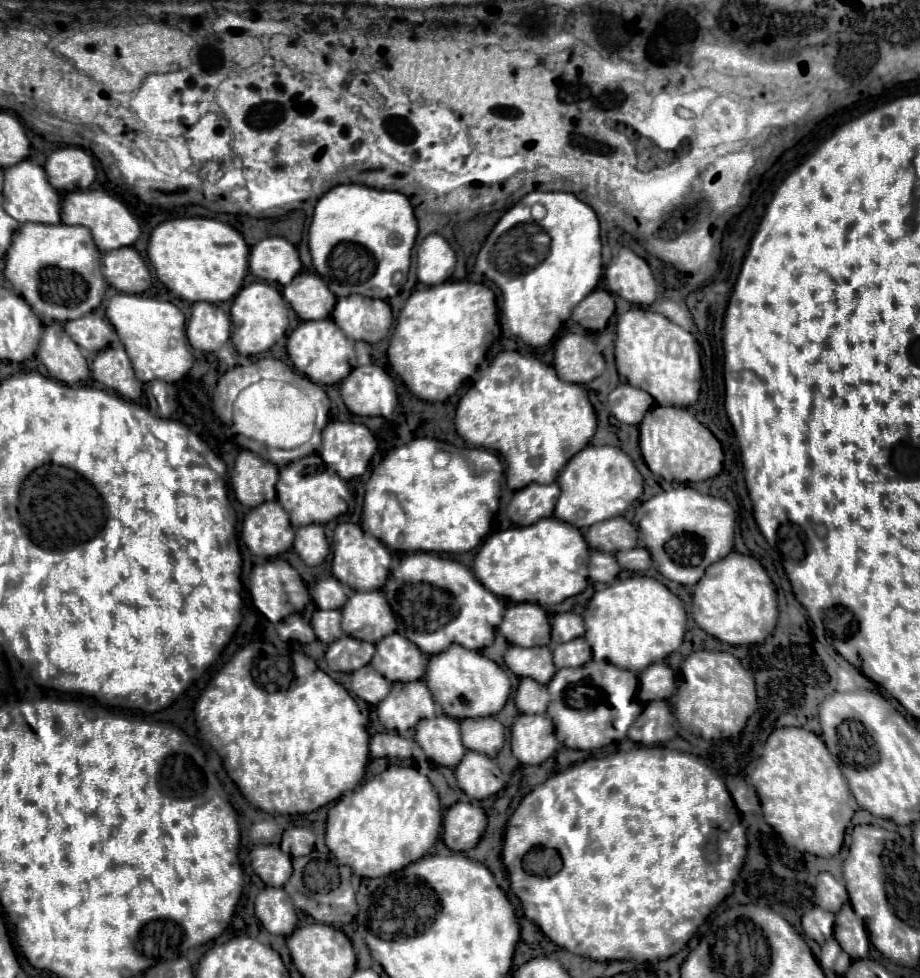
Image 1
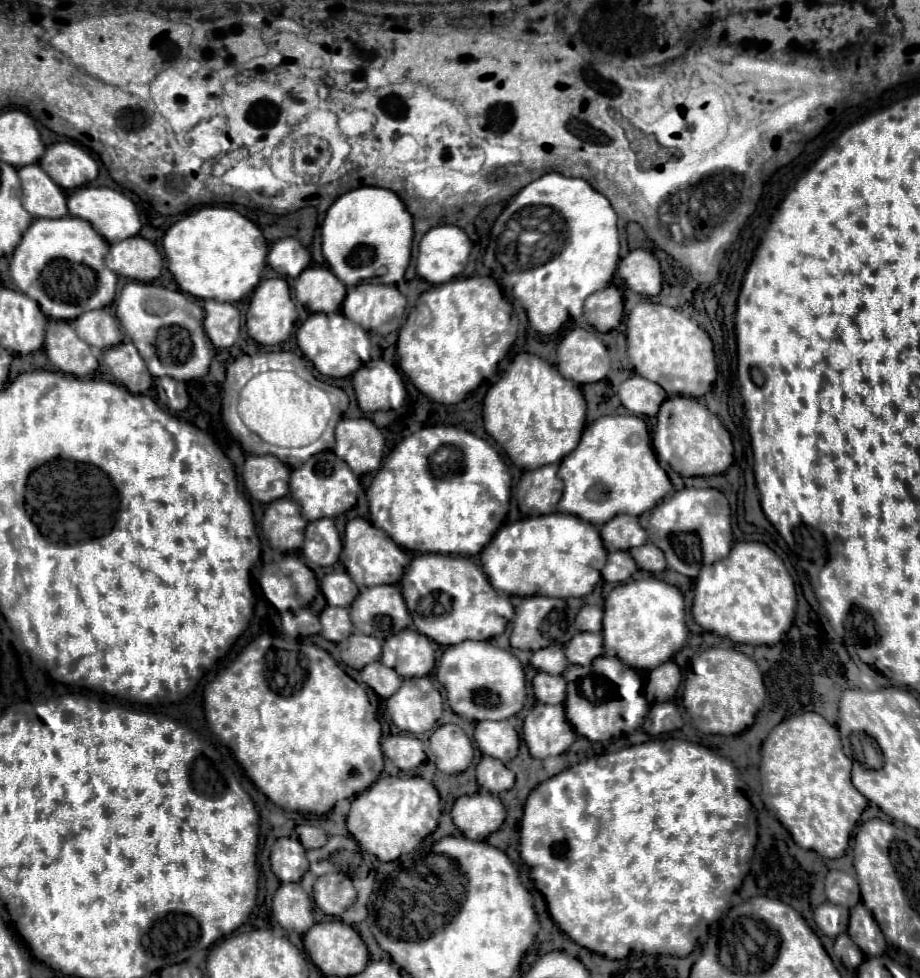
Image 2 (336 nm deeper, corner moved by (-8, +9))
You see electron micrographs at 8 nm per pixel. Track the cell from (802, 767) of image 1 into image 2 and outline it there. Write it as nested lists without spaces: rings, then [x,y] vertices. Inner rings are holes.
[[[802,713],[776,725],[762,745],[760,779],[768,787],[778,821],[790,831],[802,849],[816,851],[826,859],[842,857],[852,829],[868,801],[850,781],[852,759],[842,751],[840,735],[818,713]]]

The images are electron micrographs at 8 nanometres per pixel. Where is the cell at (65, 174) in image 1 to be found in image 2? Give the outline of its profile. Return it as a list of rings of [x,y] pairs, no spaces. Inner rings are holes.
[[[70,141],[54,143],[38,163],[62,189],[76,189],[96,179],[98,165],[90,153]]]

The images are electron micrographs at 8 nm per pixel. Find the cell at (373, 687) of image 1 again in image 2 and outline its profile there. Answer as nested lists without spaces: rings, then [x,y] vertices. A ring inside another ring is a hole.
[[[380,661],[366,665],[360,671],[360,675],[362,675],[362,681],[370,685],[382,699],[388,699],[390,695],[394,695],[394,691],[398,691],[398,687],[402,685],[402,677],[394,669],[384,667]]]

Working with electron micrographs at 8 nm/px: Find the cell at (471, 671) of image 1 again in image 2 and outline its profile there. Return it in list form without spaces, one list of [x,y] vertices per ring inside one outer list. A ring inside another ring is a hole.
[[[462,641],[446,647],[436,669],[438,681],[448,691],[448,705],[454,713],[470,719],[502,721],[516,715],[526,701],[526,677],[522,663],[511,651],[496,647],[490,641]]]

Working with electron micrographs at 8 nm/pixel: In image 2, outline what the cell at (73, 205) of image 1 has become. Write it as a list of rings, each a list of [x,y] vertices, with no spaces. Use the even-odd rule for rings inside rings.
[[[108,187],[76,189],[68,197],[68,211],[70,211],[70,215],[74,215],[78,219],[86,219],[110,243],[134,237],[140,231],[140,217],[138,217],[136,205],[124,193],[120,193],[116,189],[108,189]]]

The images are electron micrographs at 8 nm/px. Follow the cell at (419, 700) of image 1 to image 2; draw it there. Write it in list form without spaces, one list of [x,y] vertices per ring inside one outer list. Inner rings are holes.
[[[428,677],[404,679],[402,687],[386,699],[386,711],[400,731],[418,735],[436,727],[442,715],[442,697]]]

